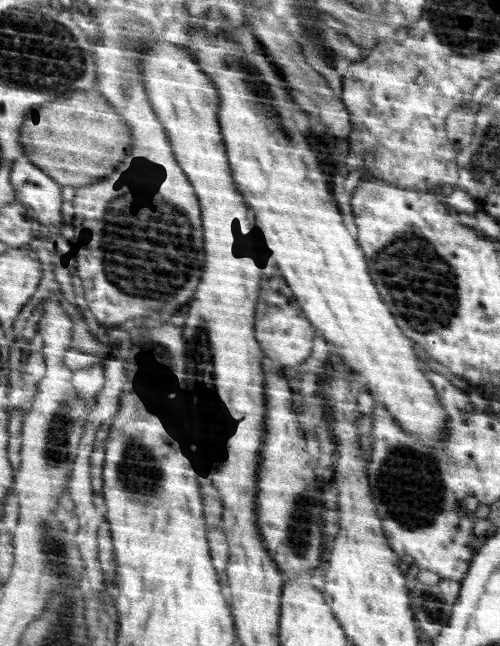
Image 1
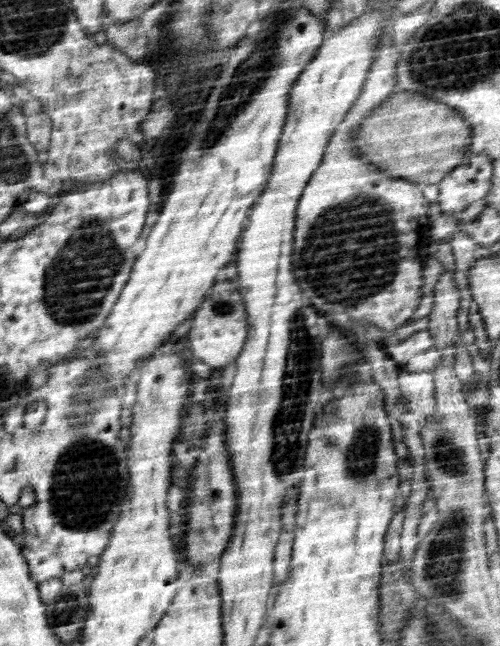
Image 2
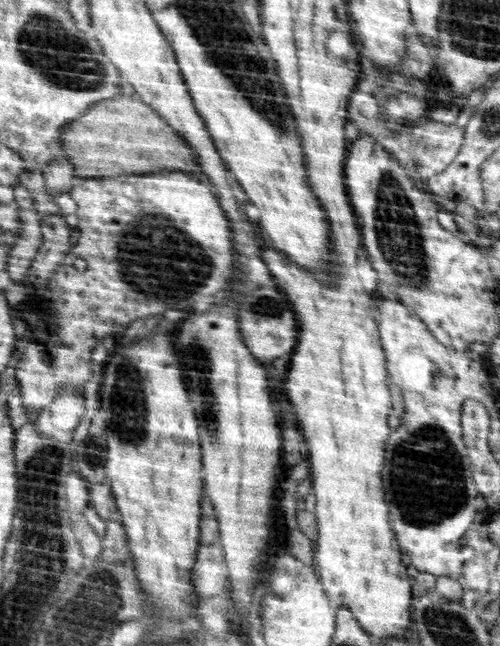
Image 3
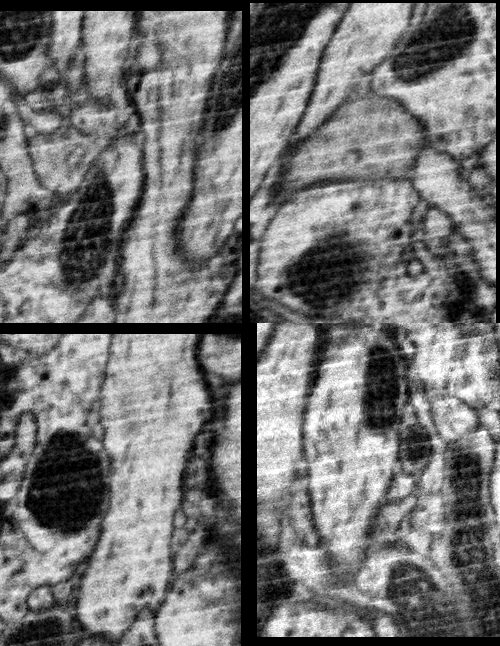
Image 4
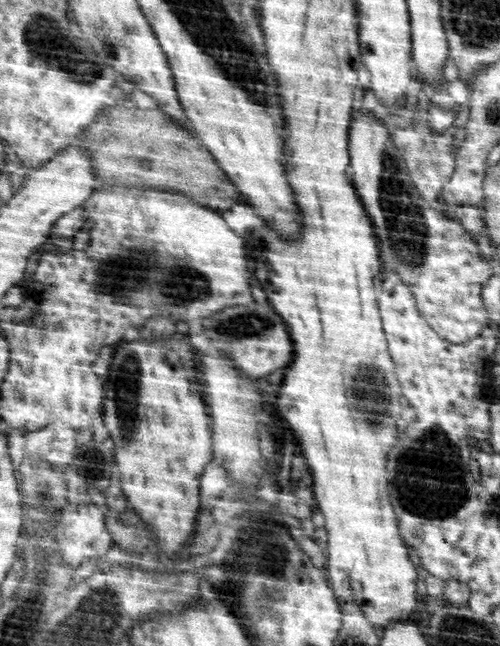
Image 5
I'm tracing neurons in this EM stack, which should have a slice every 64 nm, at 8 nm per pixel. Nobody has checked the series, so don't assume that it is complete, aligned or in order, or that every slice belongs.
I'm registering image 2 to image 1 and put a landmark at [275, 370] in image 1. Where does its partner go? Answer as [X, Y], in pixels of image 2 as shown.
[224, 370]

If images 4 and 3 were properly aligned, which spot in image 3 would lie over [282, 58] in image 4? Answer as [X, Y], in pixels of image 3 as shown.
[211, 54]

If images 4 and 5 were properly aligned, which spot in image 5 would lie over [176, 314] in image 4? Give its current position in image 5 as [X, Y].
[317, 310]

